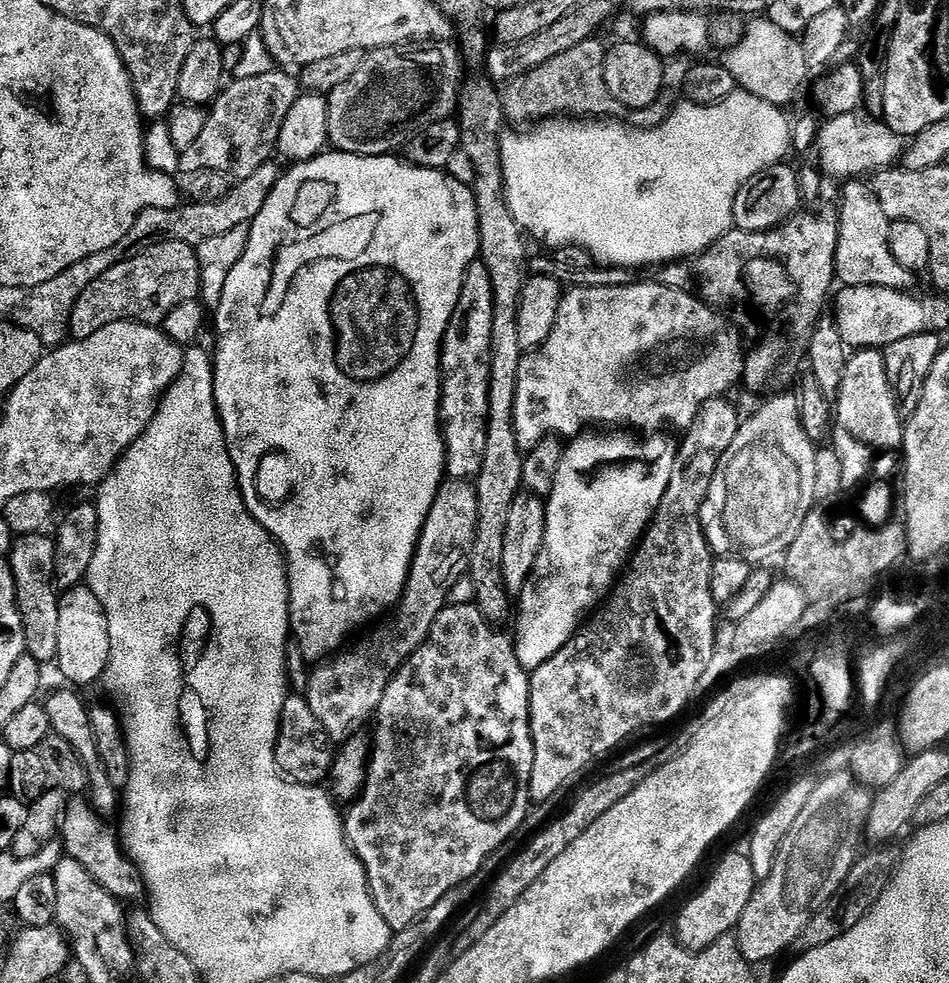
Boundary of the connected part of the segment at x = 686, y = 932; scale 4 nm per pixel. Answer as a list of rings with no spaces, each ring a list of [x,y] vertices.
[[[746,858],[722,861],[716,873],[709,878],[708,885],[681,910],[674,931],[676,943],[685,952],[695,954],[705,952],[711,944],[725,939],[742,918],[742,910],[746,910],[746,902],[750,902],[757,883],[754,866],[750,866]]]

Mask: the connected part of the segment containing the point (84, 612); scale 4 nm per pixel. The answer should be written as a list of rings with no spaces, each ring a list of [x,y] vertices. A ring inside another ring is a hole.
[[[87,586],[79,588],[69,588],[60,596],[60,609],[58,610],[58,650],[56,651],[56,659],[54,661],[55,667],[60,667],[60,672],[72,684],[92,684],[101,679],[106,670],[106,662],[110,658],[110,630],[108,629],[108,619],[102,610],[102,602],[98,602],[98,598],[94,598],[94,594]]]

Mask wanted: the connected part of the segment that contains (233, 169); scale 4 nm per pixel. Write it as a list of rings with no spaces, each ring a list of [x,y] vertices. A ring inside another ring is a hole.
[[[281,70],[254,78],[233,79],[211,105],[206,130],[198,134],[198,142],[181,151],[180,172],[191,174],[202,170],[222,170],[237,181],[254,175],[274,156],[280,124],[286,122],[290,106],[294,106],[300,95],[302,88],[297,77],[287,76]]]

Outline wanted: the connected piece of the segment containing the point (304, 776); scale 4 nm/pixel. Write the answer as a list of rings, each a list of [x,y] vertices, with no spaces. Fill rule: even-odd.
[[[289,695],[282,706],[280,731],[276,733],[276,767],[280,775],[291,783],[314,788],[323,785],[331,777],[333,759],[334,741],[322,722],[318,722],[314,710],[310,710],[307,699],[303,695]]]

